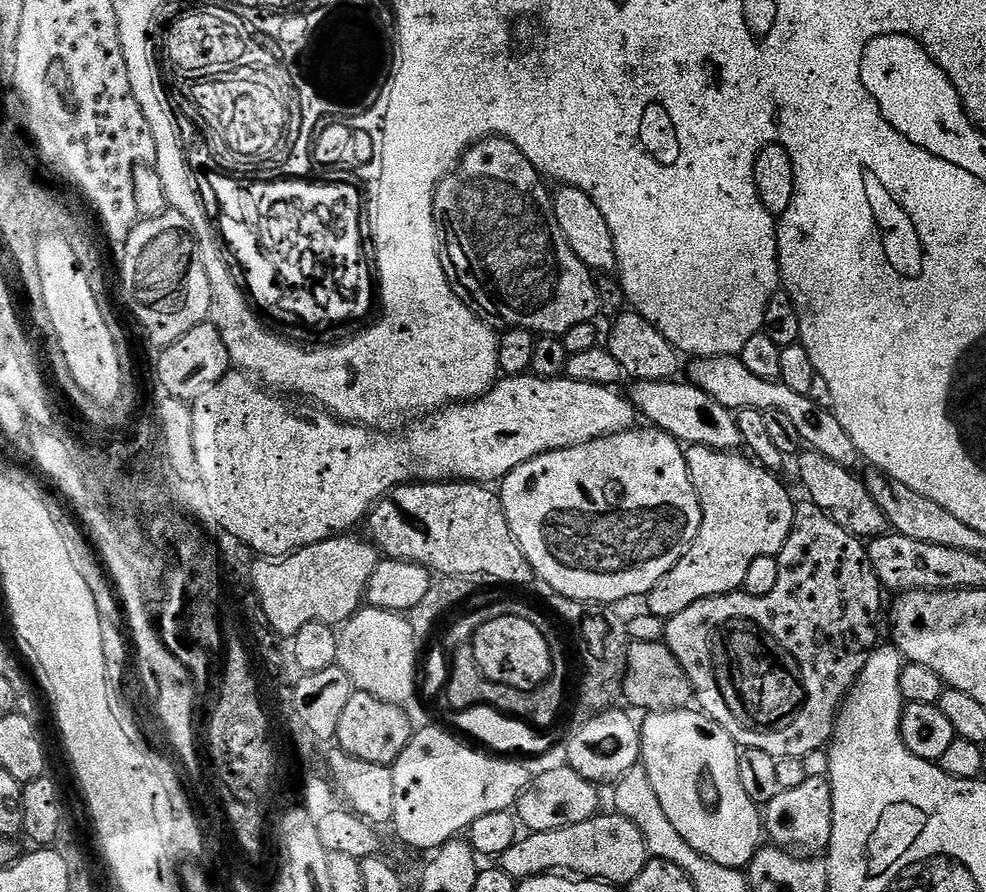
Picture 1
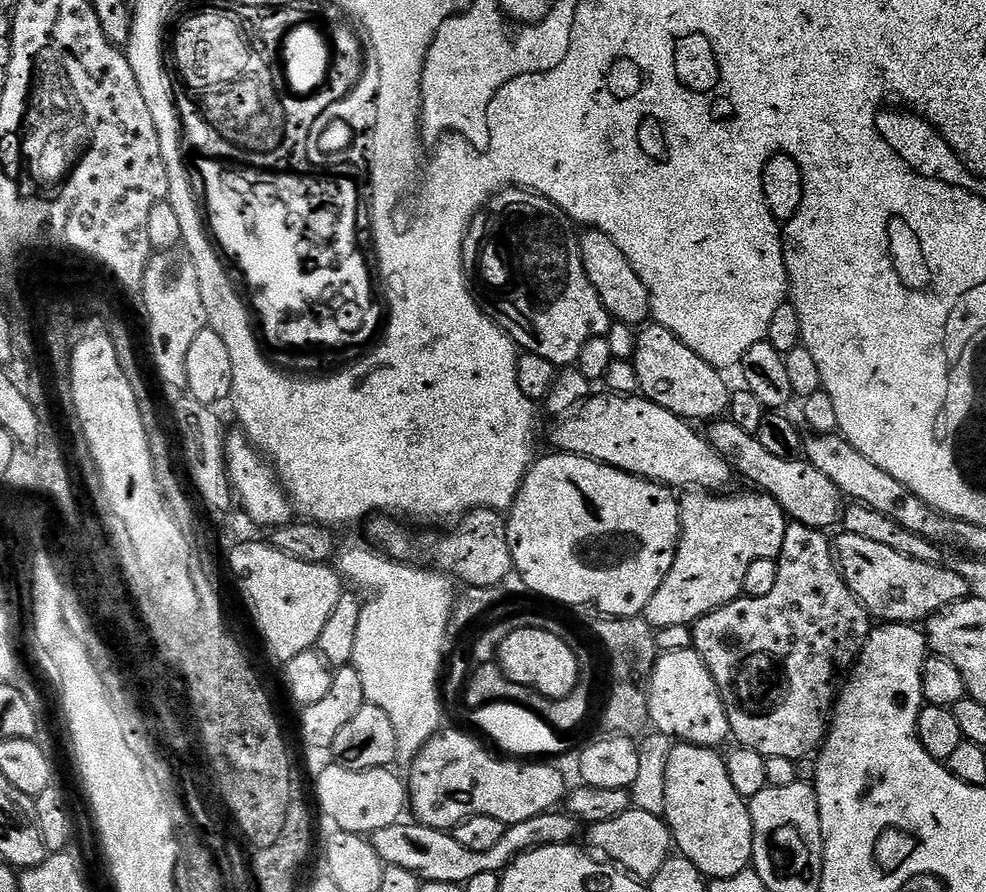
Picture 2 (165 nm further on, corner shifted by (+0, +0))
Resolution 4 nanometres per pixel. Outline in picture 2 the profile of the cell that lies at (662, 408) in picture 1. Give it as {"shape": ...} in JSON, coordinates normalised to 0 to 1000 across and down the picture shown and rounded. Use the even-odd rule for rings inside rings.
{"shape":[[[737,469],[723,471],[717,476],[717,493],[730,512],[741,522],[743,530],[756,534],[764,548],[770,549],[776,556],[785,558],[789,567],[793,567],[795,577],[800,584],[816,587],[823,592],[833,594],[843,593],[843,587],[853,582],[854,557],[852,552],[831,527],[817,515],[798,516],[789,513],[773,500],[773,496],[764,485],[753,482],[753,478],[744,478],[744,473]]]}

